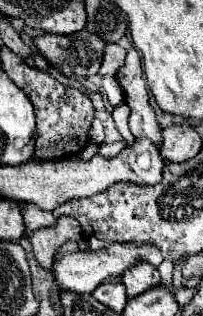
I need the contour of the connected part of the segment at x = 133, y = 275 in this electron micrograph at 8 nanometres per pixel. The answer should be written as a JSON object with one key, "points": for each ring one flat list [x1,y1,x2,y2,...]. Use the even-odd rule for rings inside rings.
{"points":[[138,262,138,264,134,264,130,270,126,270,122,274,122,282,126,286,128,298,134,298,134,296,146,292,148,288,160,284,160,274,148,262]]}

